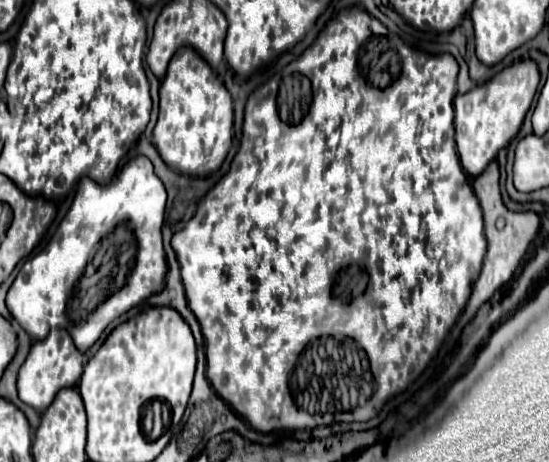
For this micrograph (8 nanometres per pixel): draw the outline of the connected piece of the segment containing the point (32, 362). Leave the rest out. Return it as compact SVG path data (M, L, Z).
M52 328L48 338L34 342L26 362L22 364L18 372L18 396L24 404L32 406L36 412L44 412L58 390L62 388L74 388L82 376L82 366L84 366L84 356L78 352L74 346L70 334L60 328Z

